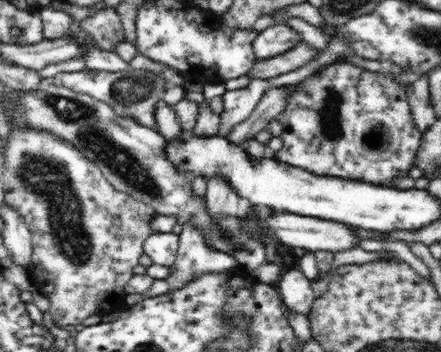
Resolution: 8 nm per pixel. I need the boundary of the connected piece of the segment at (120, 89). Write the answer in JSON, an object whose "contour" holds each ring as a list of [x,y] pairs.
{"contour":[[[87,68],[82,72],[58,72],[53,77],[53,82],[60,86],[65,86],[74,92],[82,92],[90,95],[96,100],[101,100],[110,105],[118,115],[130,117],[142,126],[158,131],[155,119],[156,103],[162,99],[166,84],[155,74],[132,69],[122,70],[122,72],[106,72],[105,70],[92,70]]]}

